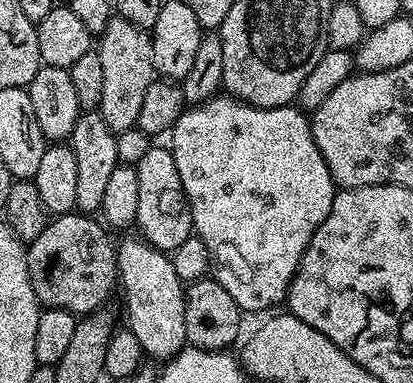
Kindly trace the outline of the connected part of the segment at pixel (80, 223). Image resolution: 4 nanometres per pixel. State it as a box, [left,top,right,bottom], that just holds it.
[25,211,117,315]

